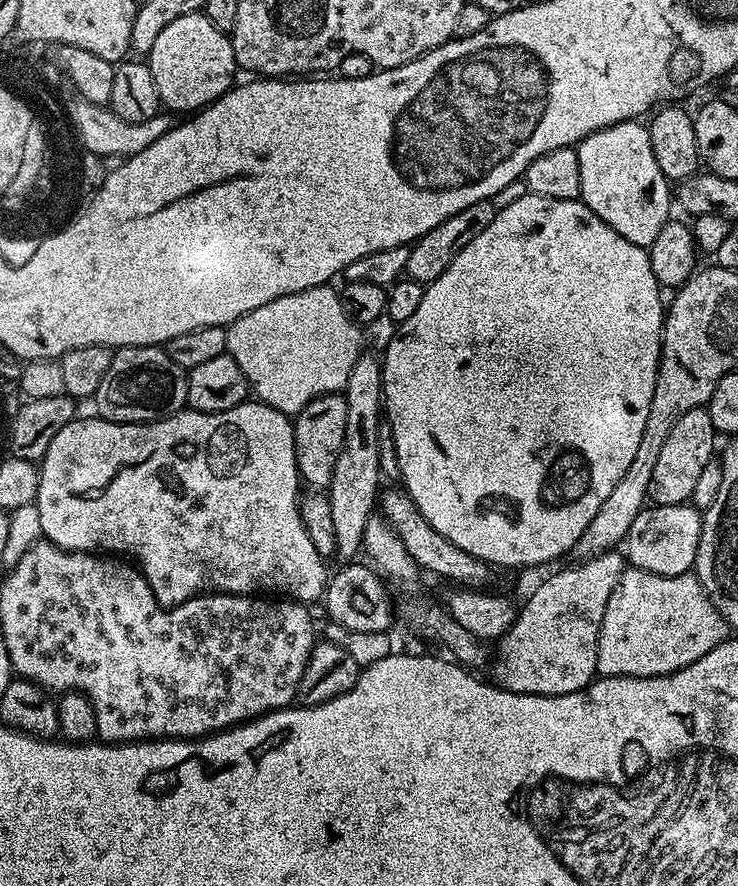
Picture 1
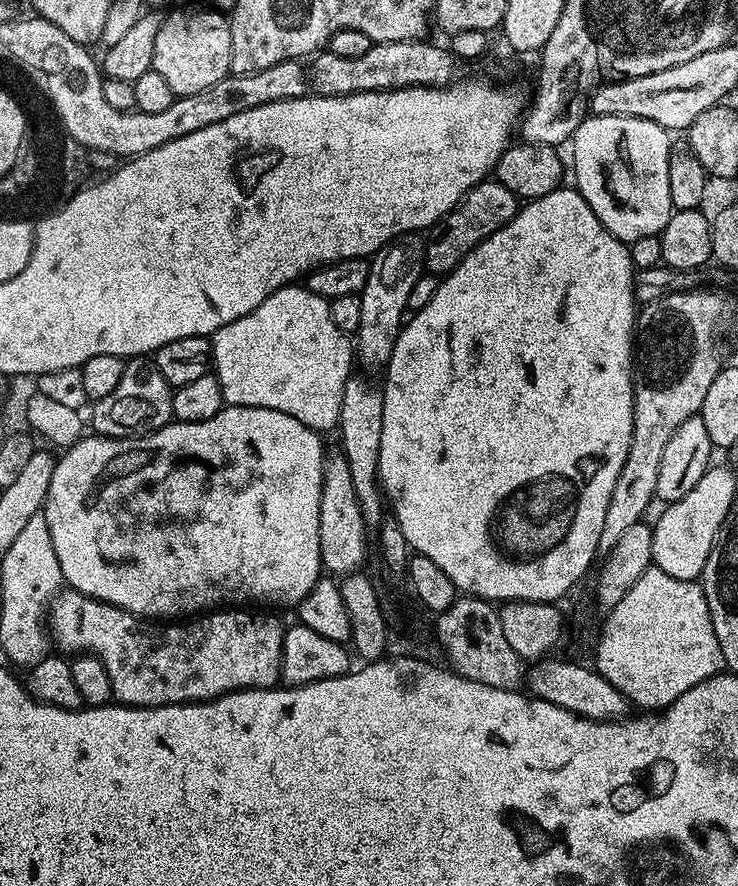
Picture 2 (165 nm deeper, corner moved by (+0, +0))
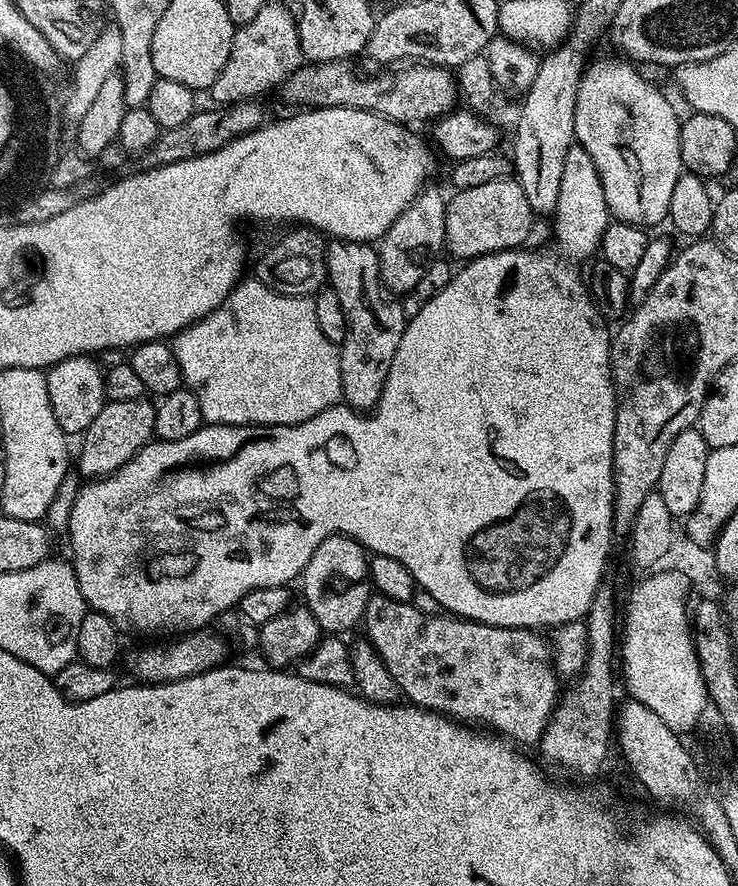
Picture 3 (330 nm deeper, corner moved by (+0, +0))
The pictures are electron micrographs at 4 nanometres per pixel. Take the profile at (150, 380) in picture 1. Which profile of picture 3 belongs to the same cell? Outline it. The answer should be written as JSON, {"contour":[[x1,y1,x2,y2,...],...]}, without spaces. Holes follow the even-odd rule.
{"contour":[[141,398,130,402,107,401,104,408,82,433,84,445,80,457,74,464,80,467,79,475,84,478,99,478,116,472,138,450,153,439,156,431,156,404,151,399]]}

